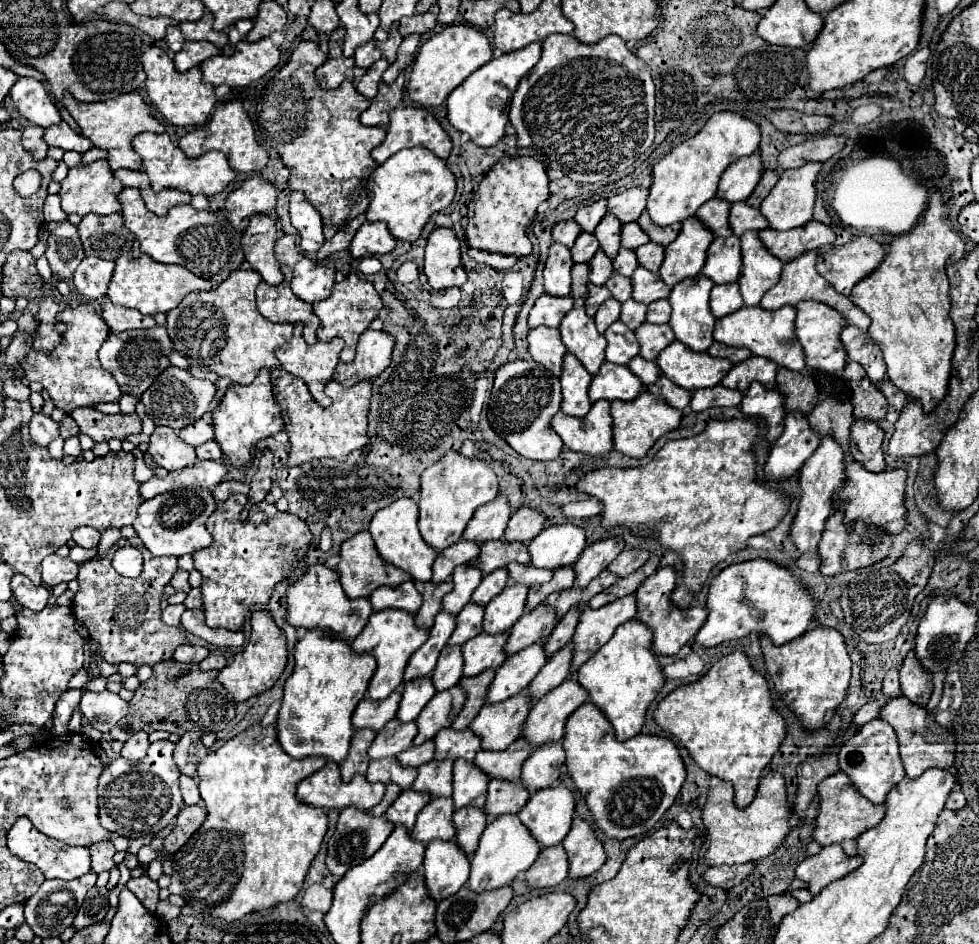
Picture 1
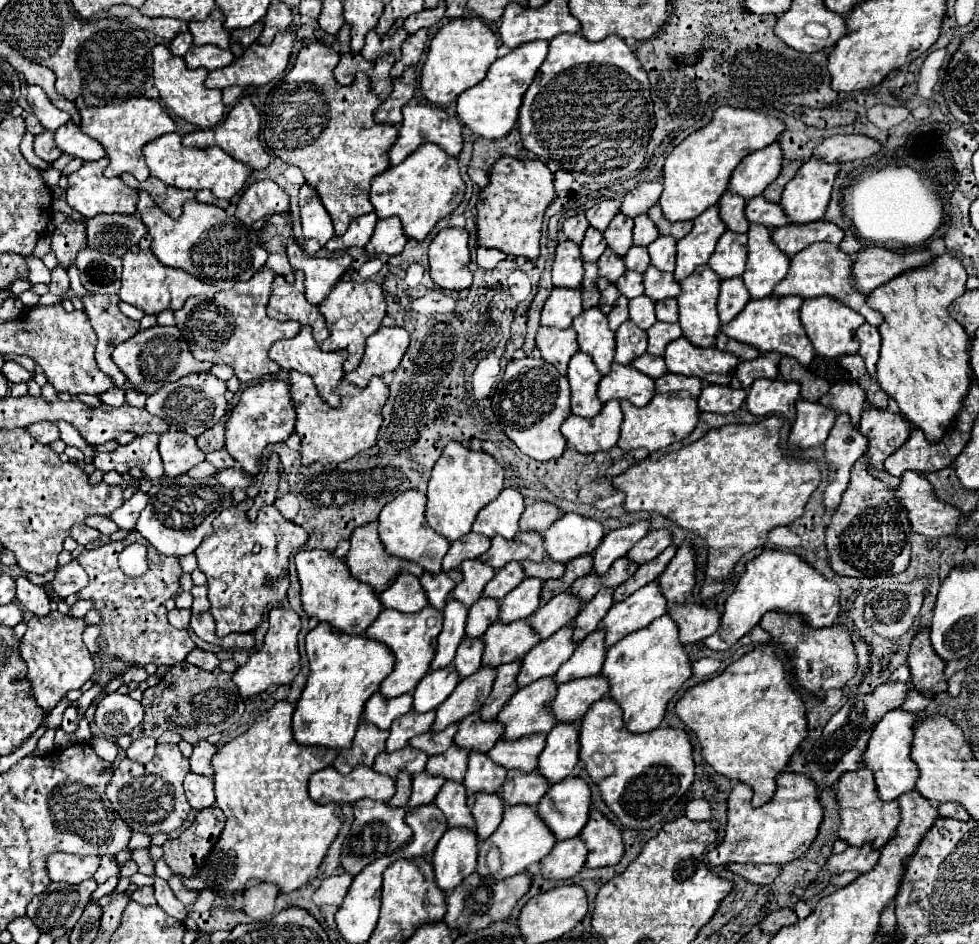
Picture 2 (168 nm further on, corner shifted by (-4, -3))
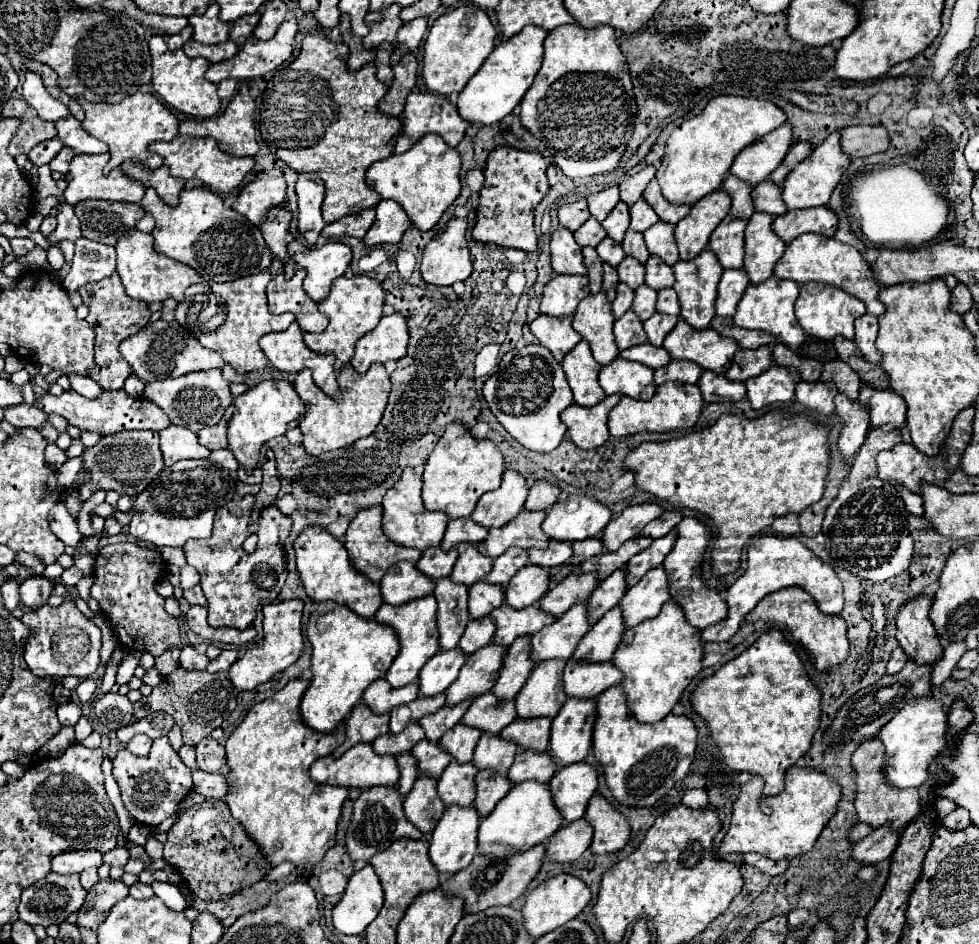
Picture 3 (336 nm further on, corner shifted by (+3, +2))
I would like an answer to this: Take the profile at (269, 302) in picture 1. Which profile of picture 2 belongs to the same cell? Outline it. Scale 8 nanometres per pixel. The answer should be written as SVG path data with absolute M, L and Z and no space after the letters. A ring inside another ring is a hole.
M300 270L294 272L294 284L288 284L282 276L276 276L272 282L272 294L268 302L268 316L280 322L296 320L300 324L312 326L314 340L322 344L328 338L324 316L318 312L318 306L312 306L304 296L304 274Z

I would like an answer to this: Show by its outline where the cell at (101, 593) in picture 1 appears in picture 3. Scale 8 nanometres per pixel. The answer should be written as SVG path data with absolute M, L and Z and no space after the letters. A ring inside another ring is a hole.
M131 542L107 545L99 551L93 569L95 583L91 597L99 601L99 607L115 629L119 641L131 651L147 651L157 657L171 647L181 647L179 623L163 609L165 599L155 591L155 585L165 573L165 567L167 565L159 553L141 549Z

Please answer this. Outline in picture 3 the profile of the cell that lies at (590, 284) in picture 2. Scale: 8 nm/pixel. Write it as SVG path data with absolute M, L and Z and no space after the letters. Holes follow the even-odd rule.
M585 247L583 255L585 255L591 293L597 293L597 291L601 291L601 283L603 283L603 261L601 261L601 257L597 257L597 251L593 247Z

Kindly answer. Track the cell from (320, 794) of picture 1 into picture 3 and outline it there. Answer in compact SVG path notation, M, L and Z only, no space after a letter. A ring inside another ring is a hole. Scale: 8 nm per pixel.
M357 743L355 747L347 749L337 759L333 759L333 755L325 755L325 757L317 759L311 765L311 777L313 777L315 783L329 783L329 785L339 785L339 787L365 789L365 787L375 787L375 785L395 787L401 773L397 769L397 759L395 757L381 757L381 755L373 753L371 743Z

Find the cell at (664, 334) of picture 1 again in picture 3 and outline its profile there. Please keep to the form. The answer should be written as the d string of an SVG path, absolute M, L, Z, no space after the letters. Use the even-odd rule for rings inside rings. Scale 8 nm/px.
M655 313L651 319L645 321L645 331L649 337L649 343L655 347L663 345L663 339L667 337L667 333L675 327L679 317L673 315L663 315L663 313Z

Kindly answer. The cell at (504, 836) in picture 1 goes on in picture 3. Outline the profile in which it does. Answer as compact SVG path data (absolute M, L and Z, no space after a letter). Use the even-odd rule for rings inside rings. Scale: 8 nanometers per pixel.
M539 781L515 785L481 821L479 853L491 857L509 857L513 853L527 851L539 843L545 843L561 827L561 823L561 813L557 813L553 797L549 797L549 785L541 785Z

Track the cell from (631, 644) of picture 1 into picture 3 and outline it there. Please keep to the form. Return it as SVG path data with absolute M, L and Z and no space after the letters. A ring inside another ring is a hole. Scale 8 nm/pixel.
M667 601L655 619L647 619L625 631L613 663L623 671L623 689L631 713L641 723L657 723L671 713L687 685L703 669L701 631L687 623L683 609Z

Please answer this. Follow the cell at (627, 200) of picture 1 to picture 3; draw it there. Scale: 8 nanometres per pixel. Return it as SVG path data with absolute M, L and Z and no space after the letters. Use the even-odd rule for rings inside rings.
M647 165L639 173L635 173L633 177L629 177L627 181L623 181L619 185L619 189L621 189L621 201L625 201L627 205L633 205L643 195L645 187L649 185L649 181L653 177L655 177L655 167L653 165Z

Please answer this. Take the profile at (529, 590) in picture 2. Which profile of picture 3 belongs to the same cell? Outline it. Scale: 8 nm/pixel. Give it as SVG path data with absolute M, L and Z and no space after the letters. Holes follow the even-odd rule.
M527 565L515 573L505 587L505 603L513 609L523 609L537 603L549 591L549 571L539 565Z

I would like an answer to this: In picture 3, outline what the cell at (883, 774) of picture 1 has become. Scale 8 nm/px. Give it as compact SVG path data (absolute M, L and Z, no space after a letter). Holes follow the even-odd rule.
M927 697L927 699L913 699L909 701L891 721L883 725L879 731L879 739L885 745L885 759L887 759L887 783L891 787L907 789L919 787L929 781L929 765L933 759L945 753L947 749L947 713L943 713L941 701Z

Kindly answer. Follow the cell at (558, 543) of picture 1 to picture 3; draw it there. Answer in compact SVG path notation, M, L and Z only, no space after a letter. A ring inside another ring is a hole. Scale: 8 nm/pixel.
M569 495L557 501L543 523L543 531L553 541L583 541L599 535L613 519L609 507L591 495Z

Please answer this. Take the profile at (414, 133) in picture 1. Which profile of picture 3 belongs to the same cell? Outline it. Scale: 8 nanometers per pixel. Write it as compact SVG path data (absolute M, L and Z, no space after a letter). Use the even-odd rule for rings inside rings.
M411 93L407 97L405 103L405 111L403 111L403 129L401 135L397 137L397 145L395 145L395 153L405 153L407 149L411 149L411 145L415 145L423 135L427 133L437 133L441 135L449 147L457 147L459 141L465 137L465 131L471 123L465 121L459 113L457 107L449 103L447 97L441 95L431 95L431 93Z

